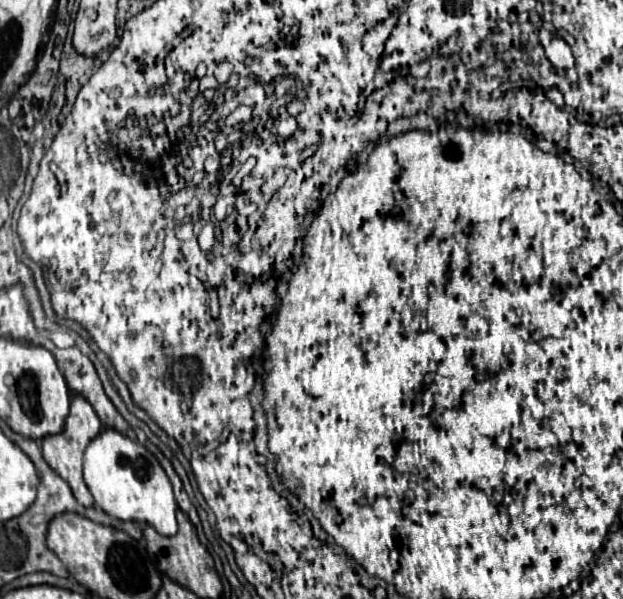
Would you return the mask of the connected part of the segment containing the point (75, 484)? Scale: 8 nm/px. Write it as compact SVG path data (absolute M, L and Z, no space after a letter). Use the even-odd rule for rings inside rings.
M72 395L70 401L70 413L66 417L64 429L56 435L46 435L40 443L42 443L42 453L46 463L64 479L68 481L74 497L78 499L78 503L82 503L84 507L92 507L94 505L94 497L88 491L84 479L82 479L82 453L86 449L86 445L92 441L92 437L96 437L96 433L102 431L102 423L96 415L96 411L92 409L92 405L82 397L82 395Z

